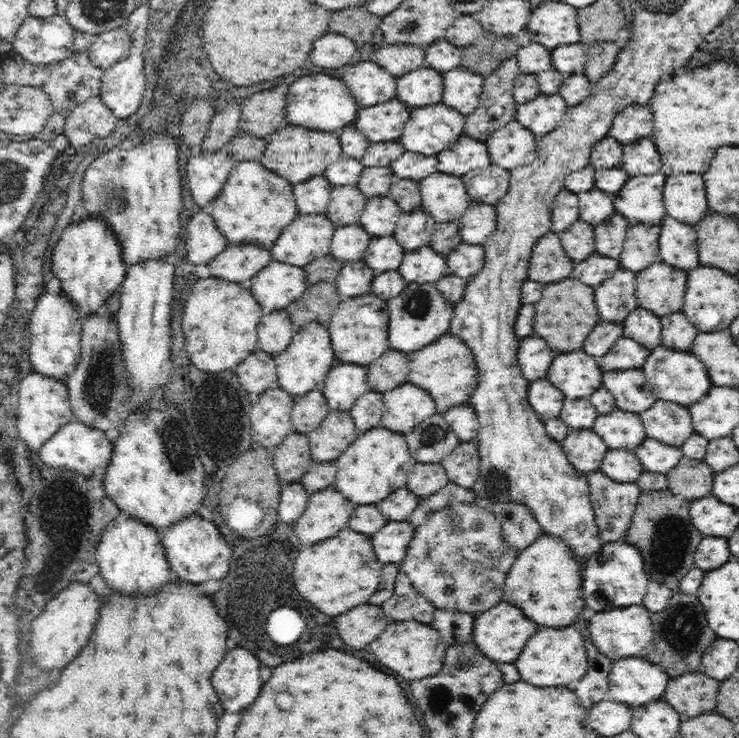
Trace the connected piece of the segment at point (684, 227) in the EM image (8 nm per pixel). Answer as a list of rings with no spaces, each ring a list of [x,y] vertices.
[[[666,214],[658,234],[658,260],[686,272],[698,267],[696,240],[693,225],[684,224]]]

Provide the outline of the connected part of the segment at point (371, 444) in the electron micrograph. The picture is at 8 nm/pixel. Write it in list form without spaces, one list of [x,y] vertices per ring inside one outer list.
[[[378,426],[361,434],[334,461],[337,470],[334,488],[355,507],[377,505],[395,490],[407,486],[408,477],[416,463],[404,436]]]

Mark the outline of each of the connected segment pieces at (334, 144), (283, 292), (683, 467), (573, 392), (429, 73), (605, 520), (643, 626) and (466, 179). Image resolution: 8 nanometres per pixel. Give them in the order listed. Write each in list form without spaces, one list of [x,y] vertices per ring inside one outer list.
[[[284,125],[278,132],[268,135],[266,141],[265,149],[257,160],[265,169],[286,179],[292,186],[322,176],[326,167],[338,162],[342,155],[340,133],[311,133],[310,130],[292,129]]]
[[[271,260],[251,278],[248,286],[267,314],[285,310],[304,294],[308,284],[302,267]]]
[[[682,457],[666,475],[666,486],[672,494],[682,496],[688,501],[710,495],[715,471],[706,461]]]
[[[574,350],[552,358],[544,378],[558,388],[564,398],[576,400],[602,386],[603,372],[595,358],[582,350]]]
[[[428,67],[396,78],[396,98],[410,108],[417,109],[441,102],[442,74]]]
[[[602,471],[586,474],[589,499],[605,543],[618,542],[628,531],[630,520],[641,495],[637,483],[610,480]]]
[[[643,605],[596,614],[590,620],[590,632],[602,654],[616,660],[638,656],[654,640],[650,611]]]
[[[490,165],[461,176],[473,203],[495,206],[509,190],[509,170]]]

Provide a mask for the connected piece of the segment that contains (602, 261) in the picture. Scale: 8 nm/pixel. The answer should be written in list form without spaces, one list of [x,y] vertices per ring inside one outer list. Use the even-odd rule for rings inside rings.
[[[594,251],[588,260],[574,265],[572,275],[588,286],[598,286],[601,282],[612,278],[618,267],[618,259],[602,256]]]

